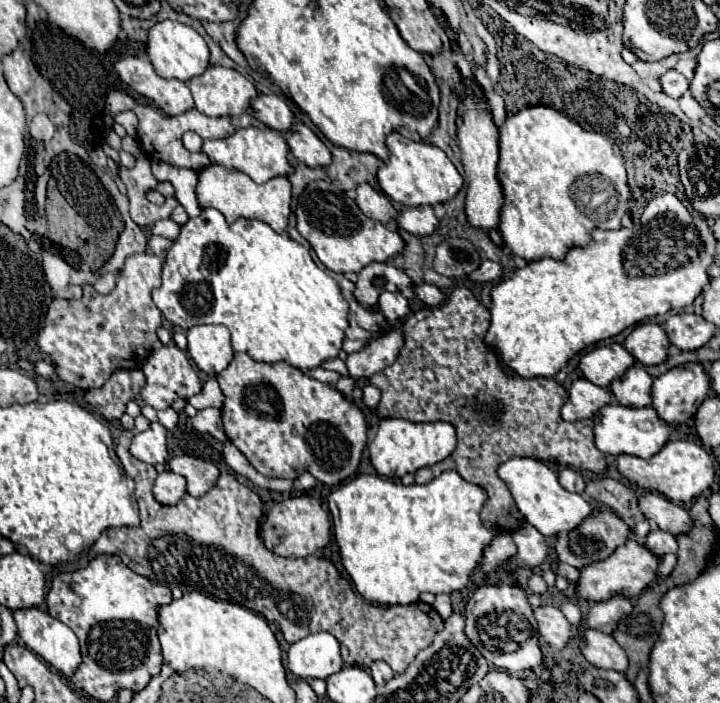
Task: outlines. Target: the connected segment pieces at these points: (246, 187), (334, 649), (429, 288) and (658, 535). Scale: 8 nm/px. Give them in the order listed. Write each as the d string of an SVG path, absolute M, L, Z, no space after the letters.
M210 165L206 169L202 169L198 173L198 187L196 187L196 195L198 195L198 203L202 209L206 207L214 207L218 211L224 213L226 221L234 221L234 219L258 219L268 223L276 233L284 233L286 225L288 225L288 217L290 217L290 193L292 185L288 181L288 177L280 175L280 177L272 177L270 181L258 185L254 183L248 175L238 173L238 171L228 171L220 165Z
M310 633L288 649L288 669L298 679L326 679L342 669L340 645L330 633Z
M428 283L416 285L416 287L414 287L414 293L416 293L416 297L418 297L422 303L426 303L426 305L430 305L430 307L436 307L436 305L440 305L440 303L444 301L442 291L440 291L438 287L434 287L434 285L428 285Z
M662 529L650 531L644 543L652 553L658 553L660 557L666 555L666 553L676 553L678 551L678 539L672 533L662 531Z

